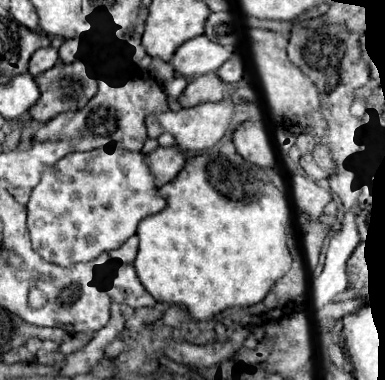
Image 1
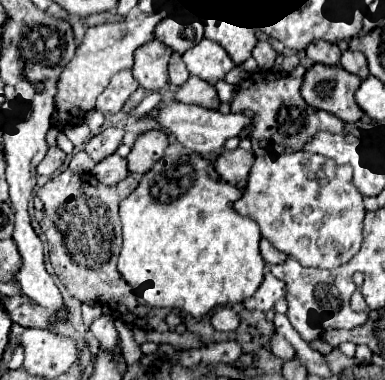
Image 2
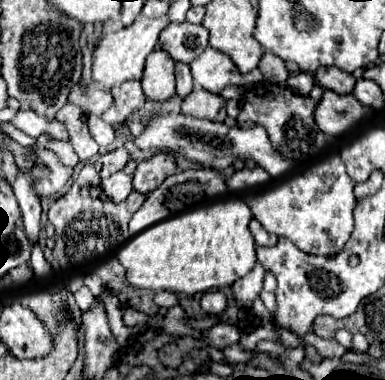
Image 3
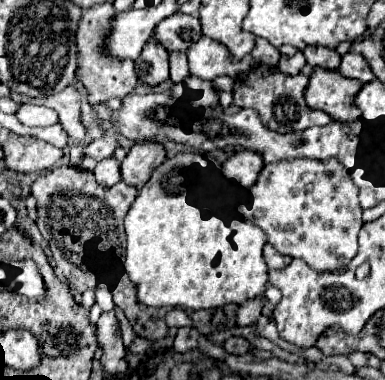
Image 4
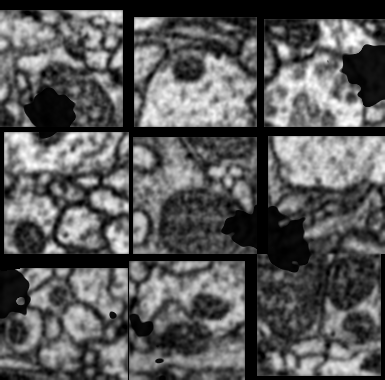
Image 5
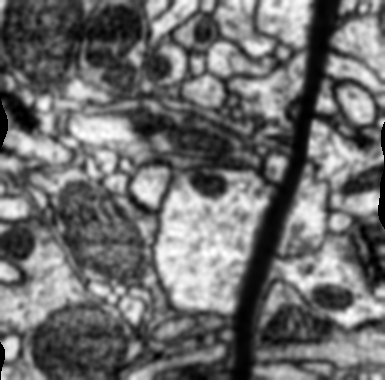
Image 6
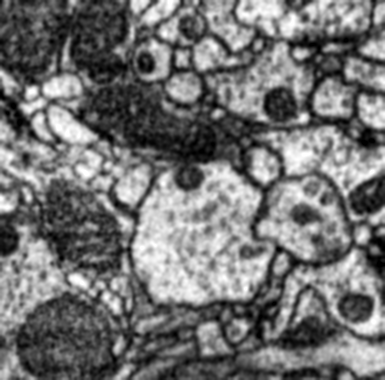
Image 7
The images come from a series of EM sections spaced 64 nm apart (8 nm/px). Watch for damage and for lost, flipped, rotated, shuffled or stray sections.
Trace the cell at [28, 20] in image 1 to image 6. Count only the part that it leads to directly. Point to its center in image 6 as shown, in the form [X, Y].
[348, 4]

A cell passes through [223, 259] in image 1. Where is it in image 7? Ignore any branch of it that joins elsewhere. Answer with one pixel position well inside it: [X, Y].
[195, 245]

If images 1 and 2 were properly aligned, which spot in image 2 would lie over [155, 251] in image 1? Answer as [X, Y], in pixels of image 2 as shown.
[243, 253]

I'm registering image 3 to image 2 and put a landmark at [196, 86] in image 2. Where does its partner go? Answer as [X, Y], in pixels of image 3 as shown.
[202, 98]

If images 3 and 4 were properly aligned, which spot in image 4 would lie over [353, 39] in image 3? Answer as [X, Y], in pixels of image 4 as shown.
[340, 14]

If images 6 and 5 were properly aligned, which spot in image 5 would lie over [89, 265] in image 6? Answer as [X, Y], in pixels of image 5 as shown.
[204, 144]

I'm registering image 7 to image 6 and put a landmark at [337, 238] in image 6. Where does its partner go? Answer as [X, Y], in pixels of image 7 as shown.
[363, 245]

